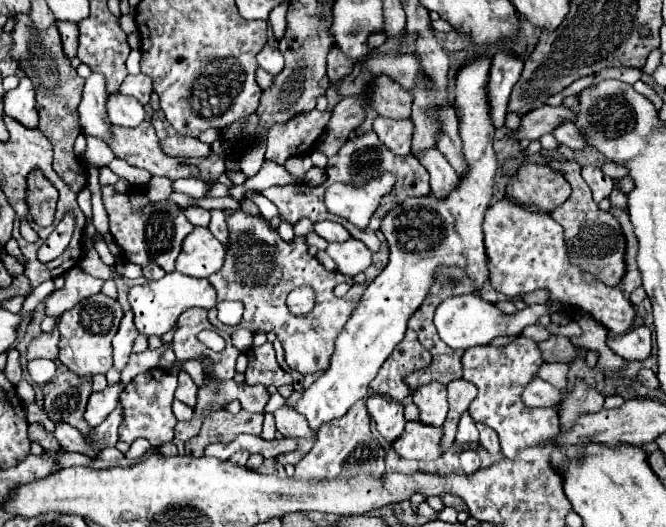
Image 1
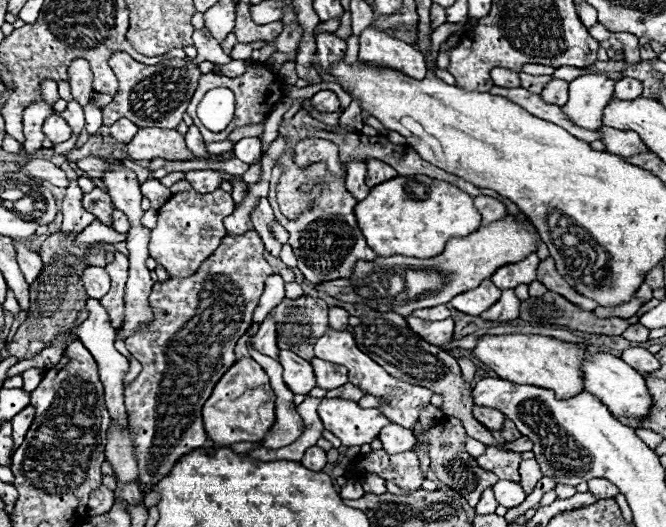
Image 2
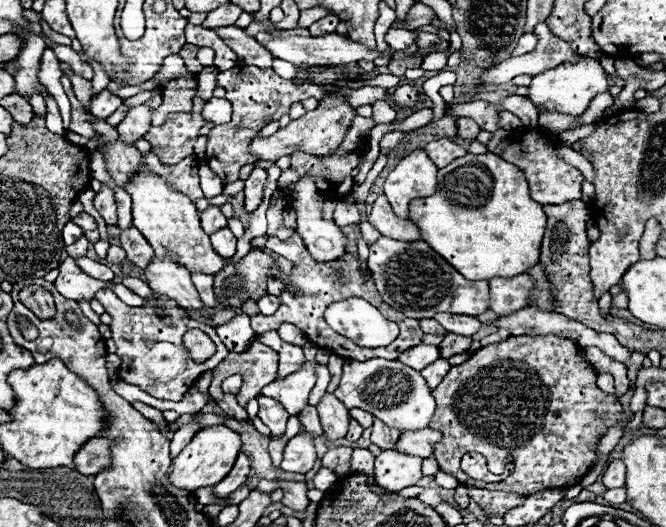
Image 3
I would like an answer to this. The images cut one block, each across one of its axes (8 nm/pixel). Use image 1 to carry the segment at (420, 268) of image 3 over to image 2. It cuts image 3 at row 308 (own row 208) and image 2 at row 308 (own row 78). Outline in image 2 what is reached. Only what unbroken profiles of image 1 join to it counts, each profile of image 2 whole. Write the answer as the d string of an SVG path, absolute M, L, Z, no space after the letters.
M484 280L478 288L462 292L456 298L452 298L450 304L468 316L480 316L480 312L484 312L486 308L490 308L490 304L496 304L498 300L500 290L490 280Z

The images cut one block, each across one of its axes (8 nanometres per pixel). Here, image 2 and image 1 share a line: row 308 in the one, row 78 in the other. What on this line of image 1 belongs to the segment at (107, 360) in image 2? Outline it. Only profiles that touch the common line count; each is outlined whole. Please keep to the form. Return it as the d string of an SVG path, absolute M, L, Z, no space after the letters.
M92 74L86 80L82 102L78 106L80 124L82 130L90 136L96 136L100 140L110 140L110 120L106 114L106 102L108 102L108 90L106 80L102 74Z

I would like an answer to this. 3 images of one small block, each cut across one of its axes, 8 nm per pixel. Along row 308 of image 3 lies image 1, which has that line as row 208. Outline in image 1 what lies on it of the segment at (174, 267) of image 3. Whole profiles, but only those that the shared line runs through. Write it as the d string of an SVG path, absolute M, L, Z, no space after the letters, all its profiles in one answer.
M190 206L184 210L186 212L186 218L194 224L194 226L208 226L210 224L210 212L200 208L200 206Z

